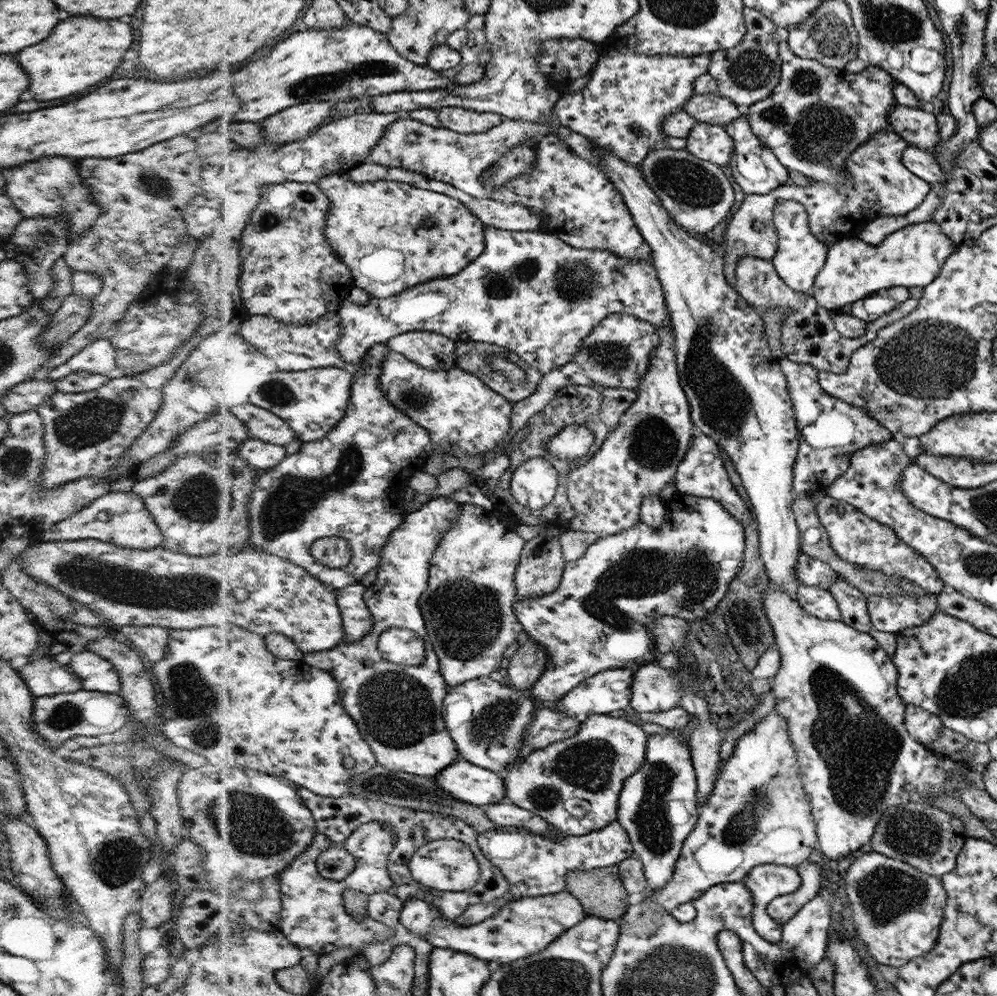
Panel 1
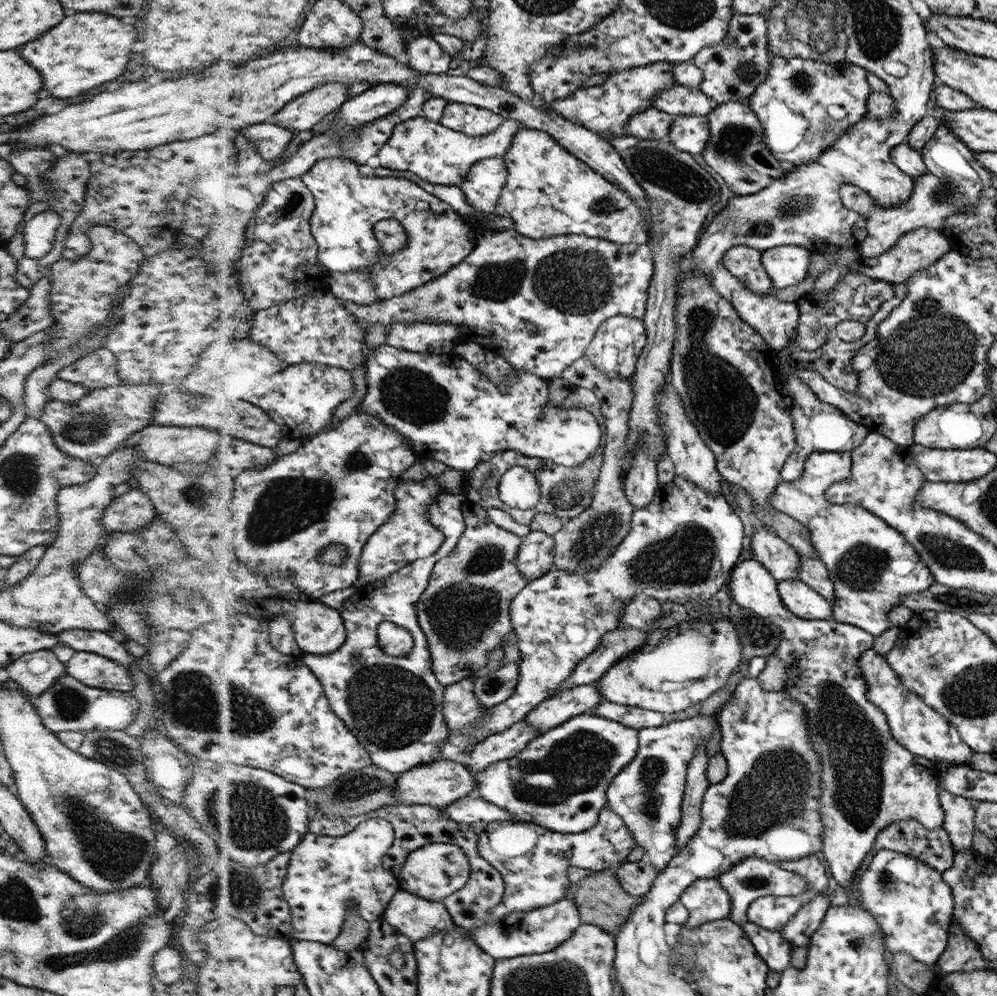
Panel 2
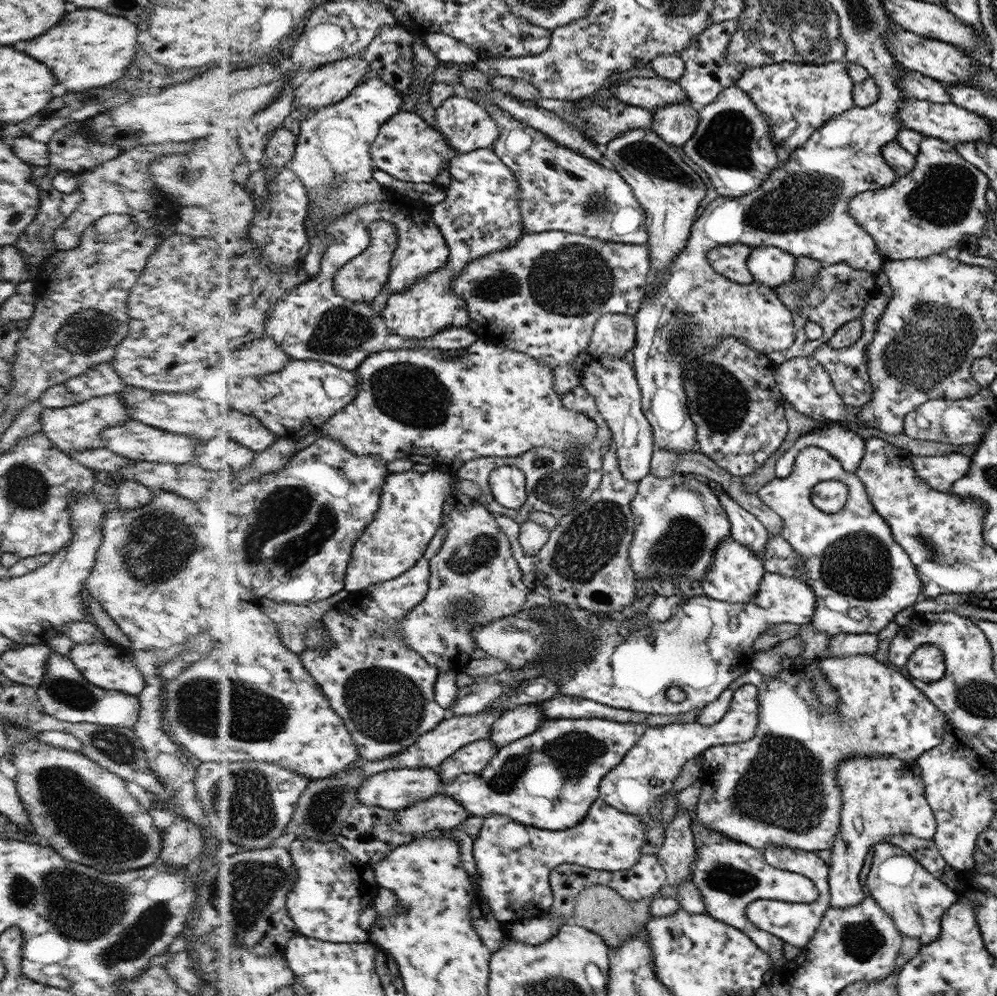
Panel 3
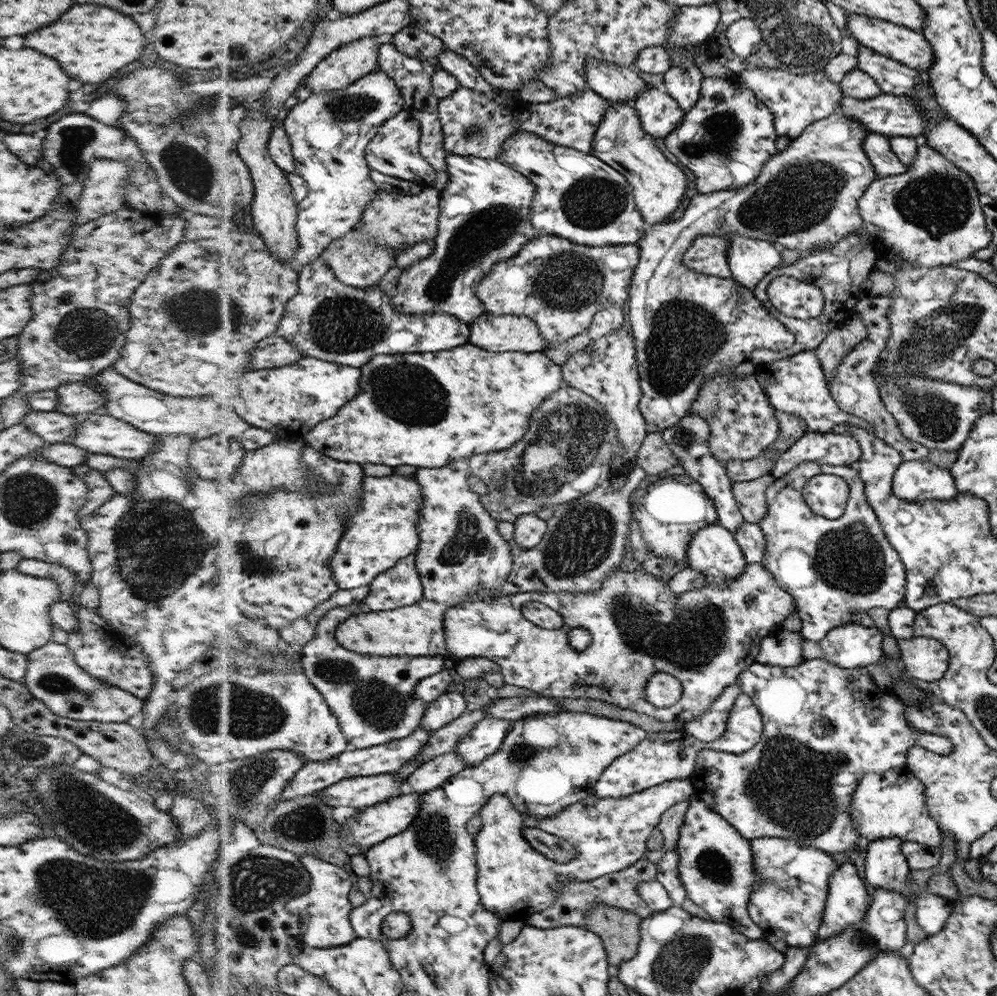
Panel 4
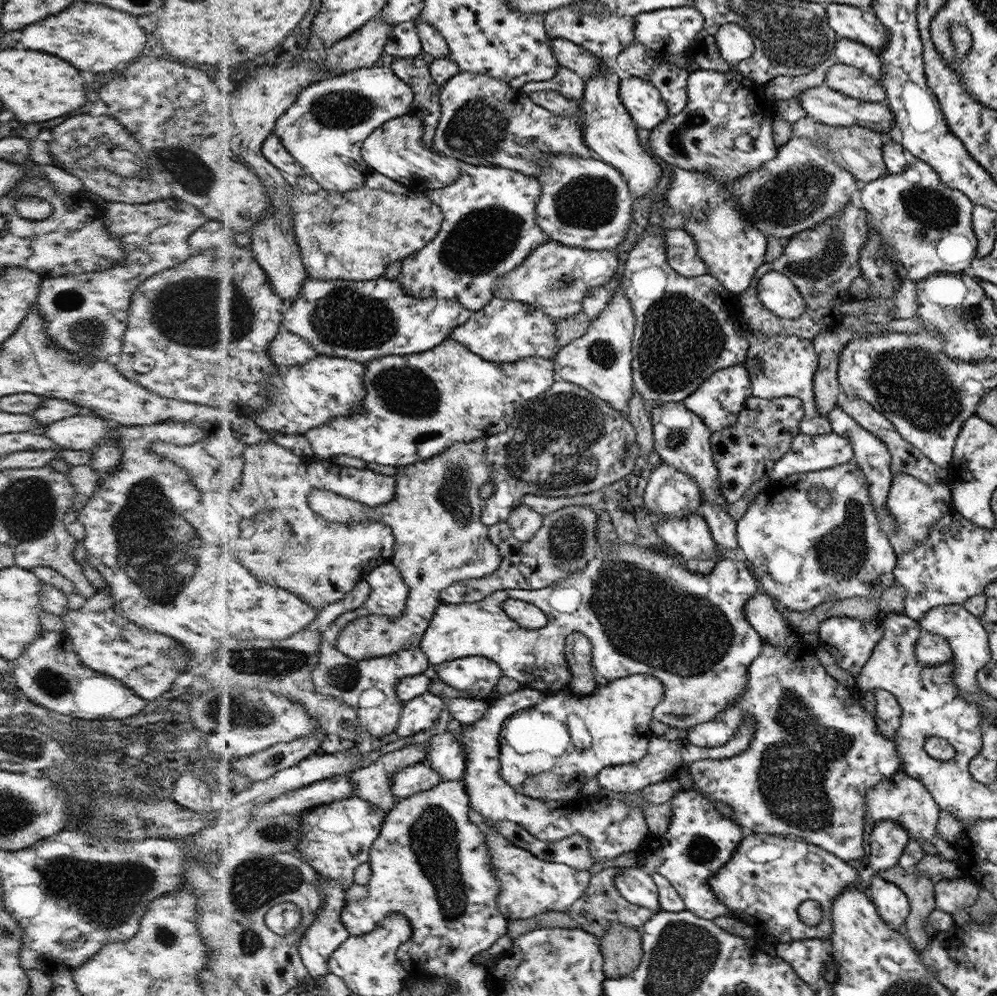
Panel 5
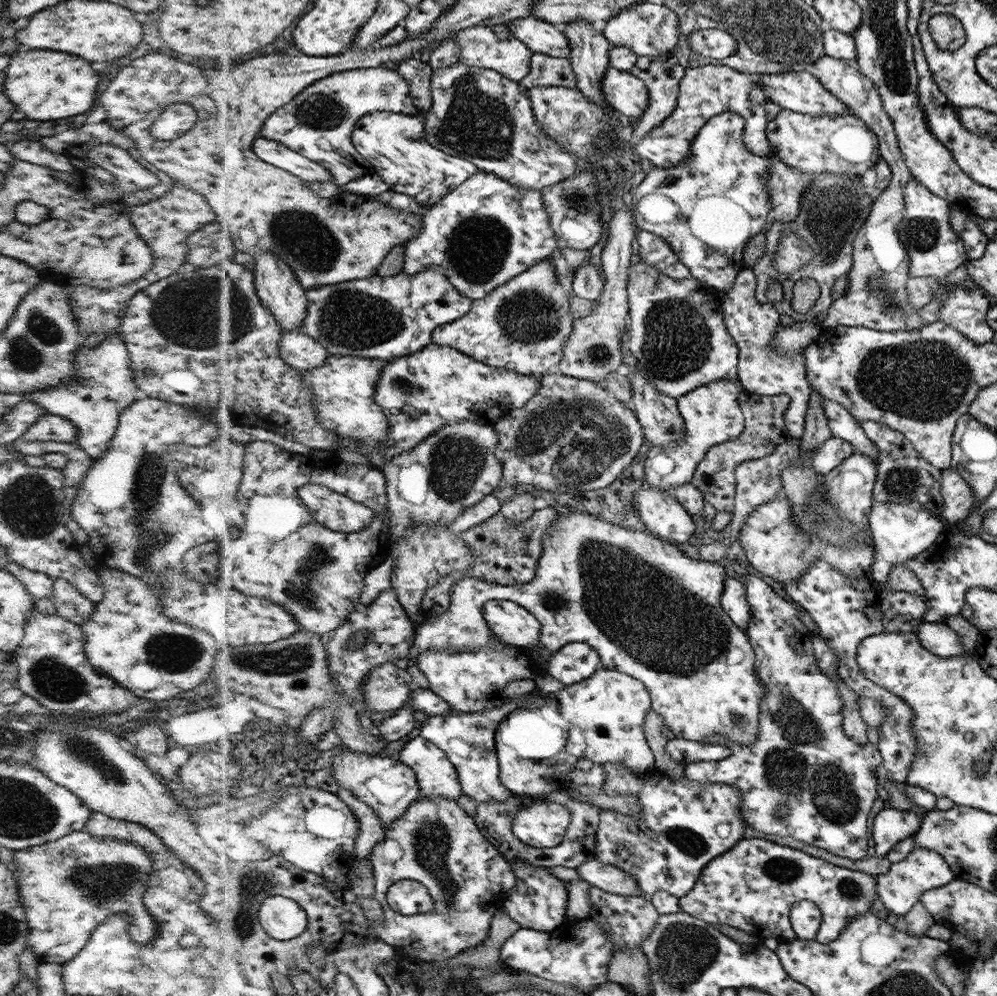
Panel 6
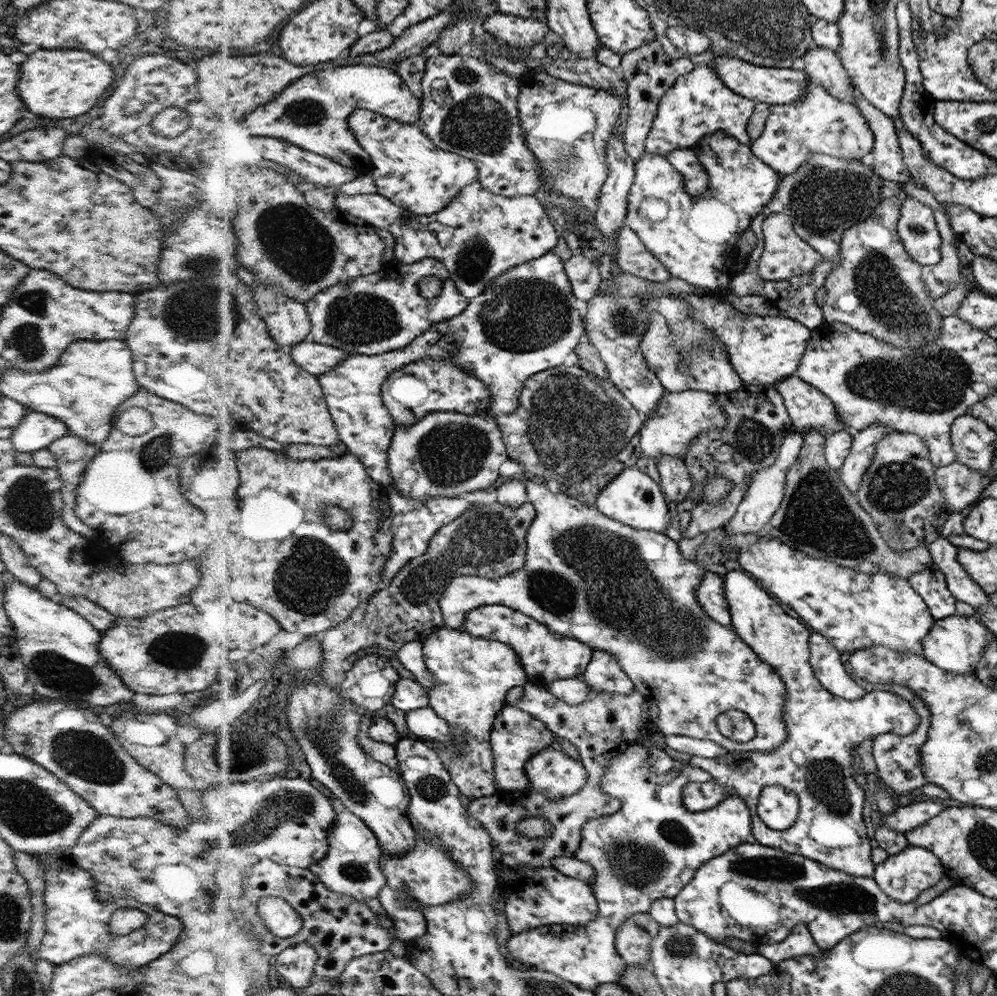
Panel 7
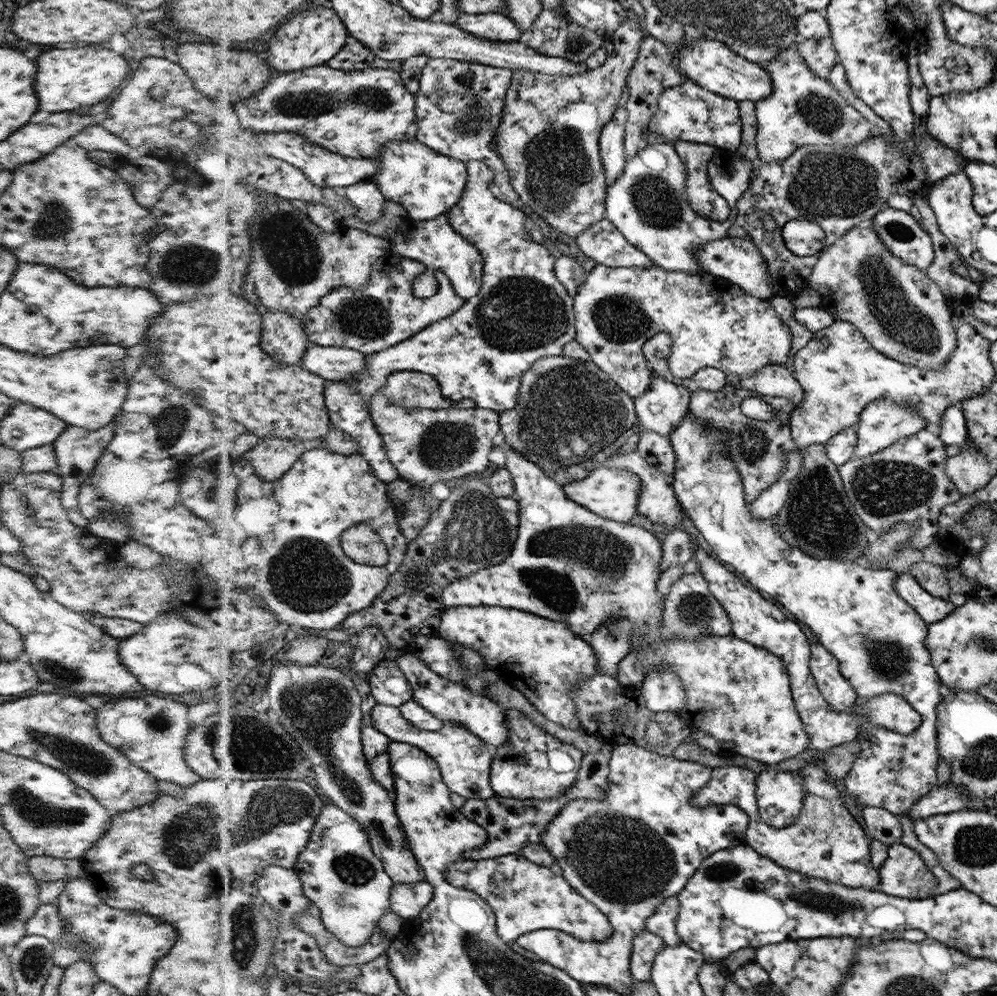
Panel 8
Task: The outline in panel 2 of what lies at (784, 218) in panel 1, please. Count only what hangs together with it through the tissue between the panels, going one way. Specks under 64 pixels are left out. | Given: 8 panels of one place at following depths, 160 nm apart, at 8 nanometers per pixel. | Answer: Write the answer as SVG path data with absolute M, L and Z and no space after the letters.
M783 245L763 252L763 266L774 282L774 288L786 288L806 280L813 253L802 245Z

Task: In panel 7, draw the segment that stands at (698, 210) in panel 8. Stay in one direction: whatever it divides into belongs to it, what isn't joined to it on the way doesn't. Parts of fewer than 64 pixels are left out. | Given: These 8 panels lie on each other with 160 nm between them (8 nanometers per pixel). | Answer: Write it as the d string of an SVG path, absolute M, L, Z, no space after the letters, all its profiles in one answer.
M693 148L672 151L666 157L678 172L683 173L685 191L695 198L705 197L709 189L709 174Z

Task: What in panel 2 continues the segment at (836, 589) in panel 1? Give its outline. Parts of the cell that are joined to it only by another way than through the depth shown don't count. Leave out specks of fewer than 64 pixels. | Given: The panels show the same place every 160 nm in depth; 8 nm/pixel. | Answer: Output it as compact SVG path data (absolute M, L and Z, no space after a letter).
M800 555L799 566L801 567L797 579L804 581L804 584L811 585L833 604L835 601L834 579L828 574L825 564L816 558Z

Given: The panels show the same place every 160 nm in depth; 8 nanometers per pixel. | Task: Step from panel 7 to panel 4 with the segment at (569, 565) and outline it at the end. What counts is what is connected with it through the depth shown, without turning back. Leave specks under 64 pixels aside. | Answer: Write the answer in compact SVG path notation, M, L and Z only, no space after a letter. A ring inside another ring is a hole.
M748 563L746 571L726 587L716 588L706 584L679 596L671 589L668 581L653 576L643 568L632 572L620 569L614 575L608 575L598 591L579 595L568 592L504 595L489 601L468 601L451 608L446 616L447 643L448 648L451 648L451 656L446 657L451 660L486 657L499 665L505 684L534 690L544 697L603 700L620 708L648 714L664 723L679 721L686 724L704 715L726 687L736 685L739 676L757 662L759 648L766 636L793 612L797 612L795 597L761 563ZM532 600L555 609L563 617L563 626L549 630L524 622L526 626L522 624L520 630L516 630L520 622L514 612ZM580 627L591 632L593 638L591 645L582 652L569 644L570 632ZM656 673L675 676L681 682L683 693L676 705L656 707L647 700L643 690L648 679Z

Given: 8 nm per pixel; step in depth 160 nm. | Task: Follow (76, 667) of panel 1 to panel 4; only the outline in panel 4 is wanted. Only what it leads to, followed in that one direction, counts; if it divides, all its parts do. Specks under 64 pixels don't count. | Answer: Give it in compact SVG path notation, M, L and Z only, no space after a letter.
M78 605L77 628L68 633L66 646L73 652L74 660L89 675L122 688L143 701L149 696L154 684L154 674L149 660L139 644L126 640L125 636L113 629L97 612Z

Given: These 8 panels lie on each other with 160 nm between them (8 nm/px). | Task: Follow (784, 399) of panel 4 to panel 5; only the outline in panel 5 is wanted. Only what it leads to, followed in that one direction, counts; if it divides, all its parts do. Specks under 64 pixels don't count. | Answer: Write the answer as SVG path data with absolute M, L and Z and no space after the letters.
M748 328L747 338L750 350L744 367L750 375L751 391L753 397L764 397L765 399L779 399L783 396L799 398L803 405L803 415L800 422L799 432L806 435L825 435L832 433L832 427L827 416L821 416L817 412L813 389L814 374L819 361L818 353L815 351L813 342L798 336L786 336L775 334L773 336L760 337L754 335Z

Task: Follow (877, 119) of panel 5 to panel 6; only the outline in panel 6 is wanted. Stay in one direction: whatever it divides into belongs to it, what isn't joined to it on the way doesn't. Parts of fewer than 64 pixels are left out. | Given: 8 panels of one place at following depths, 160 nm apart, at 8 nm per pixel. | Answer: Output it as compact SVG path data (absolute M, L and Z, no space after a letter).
M805 71L789 72L782 74L761 74L757 84L763 88L774 104L779 104L786 110L811 114L812 116L842 116L853 115L847 105L832 93L812 73Z

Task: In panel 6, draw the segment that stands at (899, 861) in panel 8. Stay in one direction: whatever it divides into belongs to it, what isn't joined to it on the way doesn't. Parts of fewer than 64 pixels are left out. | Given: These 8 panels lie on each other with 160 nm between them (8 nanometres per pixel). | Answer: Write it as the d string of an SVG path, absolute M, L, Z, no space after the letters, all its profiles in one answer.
M917 846L915 851L897 863L892 863L890 869L875 877L877 882L878 900L884 904L886 910L899 916L905 915L923 896L926 891L943 887L956 878L951 865L944 861L943 854L934 849Z

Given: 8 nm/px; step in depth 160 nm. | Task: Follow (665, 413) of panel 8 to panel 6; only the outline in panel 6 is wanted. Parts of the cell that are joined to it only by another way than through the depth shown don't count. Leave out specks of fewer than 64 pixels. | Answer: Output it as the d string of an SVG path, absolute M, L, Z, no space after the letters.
M716 381L698 387L688 395L681 396L678 399L678 407L682 417L686 419L686 436L671 447L650 446L644 461L646 482L661 491L668 491L675 498L675 494L673 494L675 488L680 487L681 484L691 482L694 478L695 468L711 446L734 440L742 432L745 418L737 398L744 389L740 381Z

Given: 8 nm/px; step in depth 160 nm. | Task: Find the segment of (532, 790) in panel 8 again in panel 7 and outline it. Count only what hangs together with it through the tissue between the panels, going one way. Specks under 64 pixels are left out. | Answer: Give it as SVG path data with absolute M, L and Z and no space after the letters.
M544 748L525 764L532 789L549 798L576 794L587 785L588 770L580 760L567 756L559 748Z

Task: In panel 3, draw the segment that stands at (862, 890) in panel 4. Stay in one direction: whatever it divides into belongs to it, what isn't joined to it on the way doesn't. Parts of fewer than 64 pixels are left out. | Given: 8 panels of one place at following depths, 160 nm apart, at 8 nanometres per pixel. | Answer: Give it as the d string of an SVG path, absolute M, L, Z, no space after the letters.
M892 755L884 757L852 757L839 764L839 788L843 790L842 826L836 835L831 855L827 857L830 864L830 908L854 907L864 900L858 872L864 866L864 858L874 844L883 843L889 836L908 834L924 840L933 839L937 831L934 811L926 797L926 784L918 767L913 762L900 760Z

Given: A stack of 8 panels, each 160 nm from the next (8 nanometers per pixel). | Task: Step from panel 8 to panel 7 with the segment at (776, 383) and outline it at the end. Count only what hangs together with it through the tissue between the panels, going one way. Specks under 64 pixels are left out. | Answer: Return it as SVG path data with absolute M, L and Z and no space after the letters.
M796 375L786 376L770 387L783 396L794 432L816 429L832 434L846 429L831 397Z

